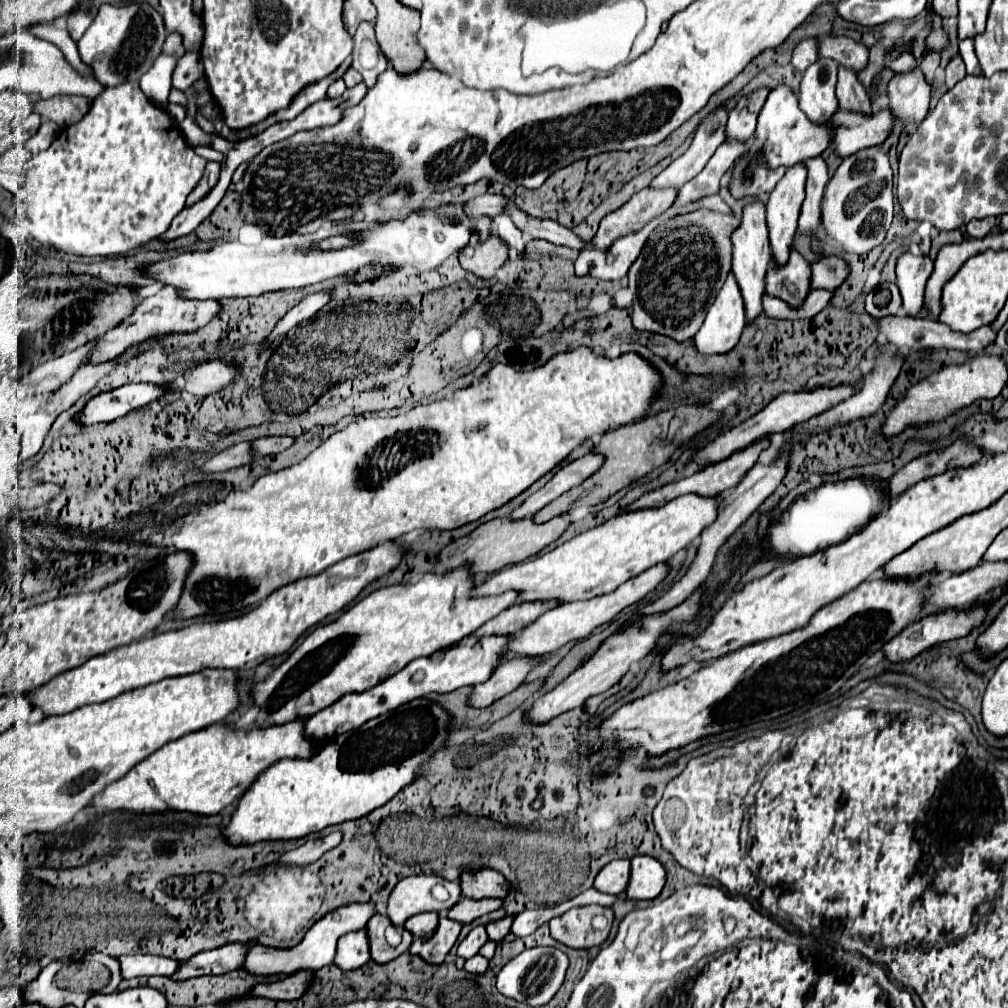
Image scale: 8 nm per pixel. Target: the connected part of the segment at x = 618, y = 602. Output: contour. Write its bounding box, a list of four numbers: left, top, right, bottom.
[509,562,669,658]

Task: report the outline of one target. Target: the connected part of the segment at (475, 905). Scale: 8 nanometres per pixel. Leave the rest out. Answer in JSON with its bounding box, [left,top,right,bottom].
[447,898,501,922]

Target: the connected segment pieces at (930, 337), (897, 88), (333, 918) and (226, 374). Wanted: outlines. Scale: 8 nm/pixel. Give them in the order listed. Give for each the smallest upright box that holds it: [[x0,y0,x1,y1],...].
[[873,316,995,352],[889,68,931,124],[245,902,375,976],[185,360,239,396]]

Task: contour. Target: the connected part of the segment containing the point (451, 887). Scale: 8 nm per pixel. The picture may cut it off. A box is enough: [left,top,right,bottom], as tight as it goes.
[387,874,461,928]

